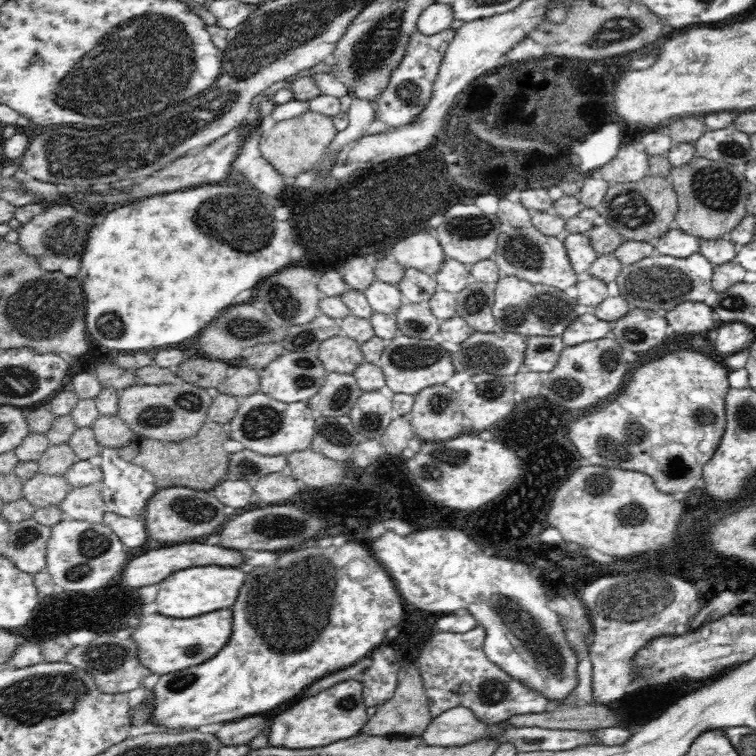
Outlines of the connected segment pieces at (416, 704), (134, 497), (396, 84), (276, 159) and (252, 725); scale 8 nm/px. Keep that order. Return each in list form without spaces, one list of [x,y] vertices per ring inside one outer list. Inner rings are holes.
[[[403,661],[406,667],[406,678],[404,682],[397,685],[394,694],[380,706],[373,716],[368,718],[361,733],[372,736],[393,736],[393,737],[420,737],[431,721],[429,711],[429,700],[424,690],[424,683],[416,663]]]
[[[104,447],[100,449],[99,455],[102,462],[98,467],[97,484],[108,511],[120,517],[142,517],[150,496],[159,489],[152,474],[142,467],[124,460],[119,455],[118,449]]]
[[[418,26],[415,32],[410,36],[408,40],[408,46],[400,60],[398,66],[394,66],[390,72],[390,78],[388,78],[388,86],[376,96],[374,100],[374,120],[388,124],[388,126],[404,126],[408,124],[410,120],[414,120],[424,110],[424,106],[428,104],[430,96],[432,96],[432,86],[434,86],[434,80],[438,74],[438,68],[442,58],[444,58],[445,50],[456,36],[456,30],[448,28],[443,32],[428,36],[418,31]]]
[[[312,109],[296,117],[274,121],[261,133],[259,149],[278,173],[285,177],[296,177],[302,172],[310,171],[321,162],[328,150],[328,145],[336,136],[332,117],[318,114]]]
[[[250,716],[242,718],[236,722],[220,723],[220,730],[216,730],[214,735],[220,741],[222,747],[228,745],[245,745],[264,730],[268,722],[260,716]]]

